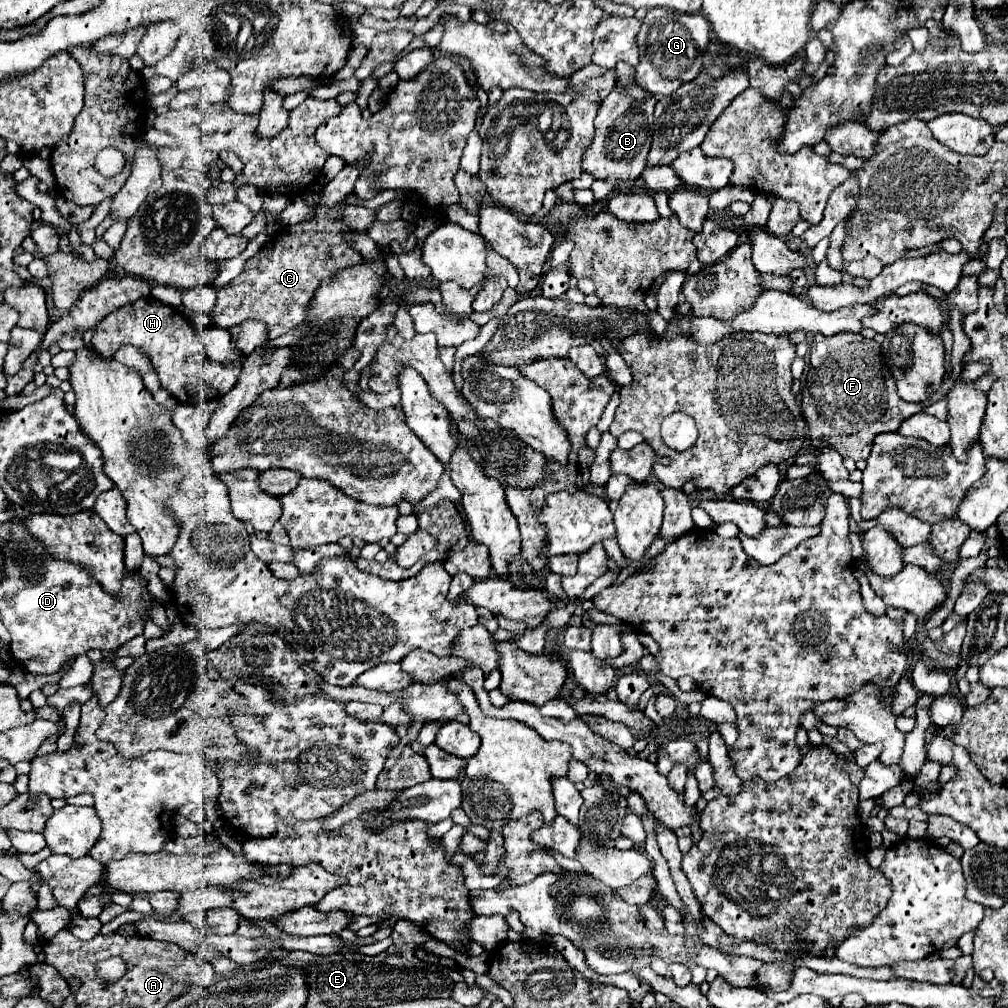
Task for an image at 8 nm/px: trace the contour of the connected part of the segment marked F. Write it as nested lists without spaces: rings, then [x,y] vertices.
[[[839,333],[833,337],[813,337],[809,373],[801,391],[801,409],[815,451],[827,447],[841,457],[861,461],[869,457],[875,435],[897,431],[905,419],[921,411],[921,405],[907,403],[897,395],[895,379],[875,339],[865,339],[859,333]]]

